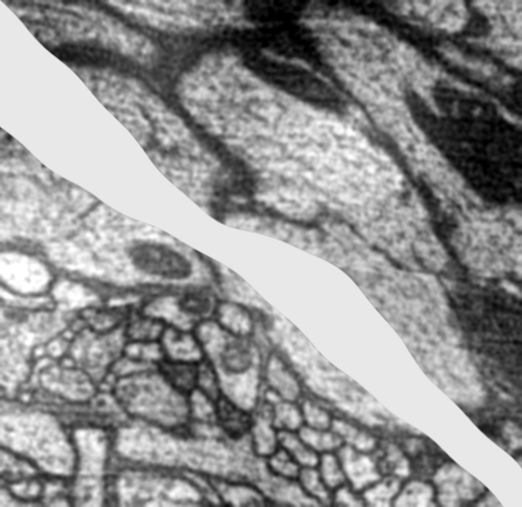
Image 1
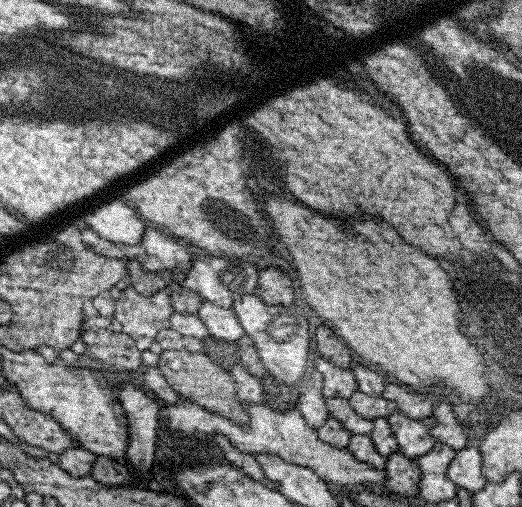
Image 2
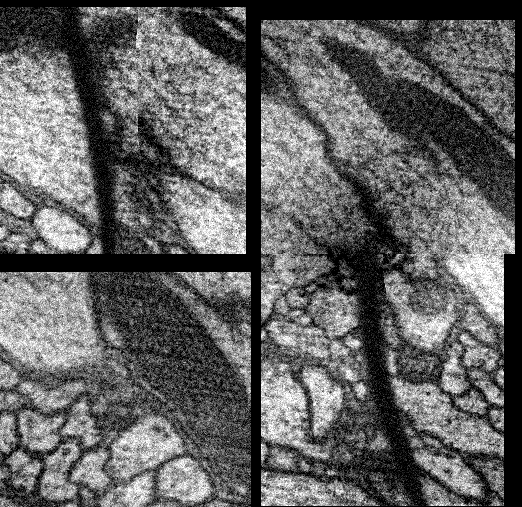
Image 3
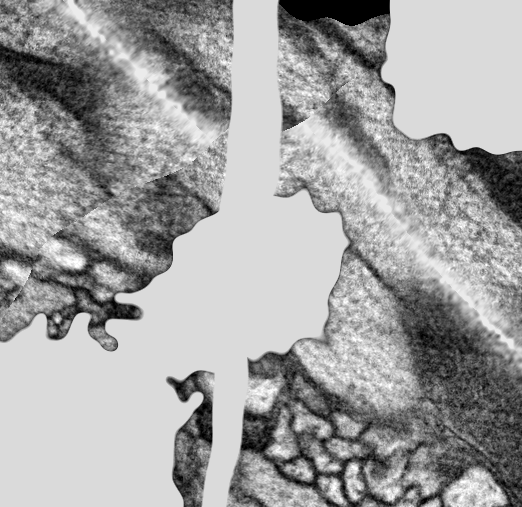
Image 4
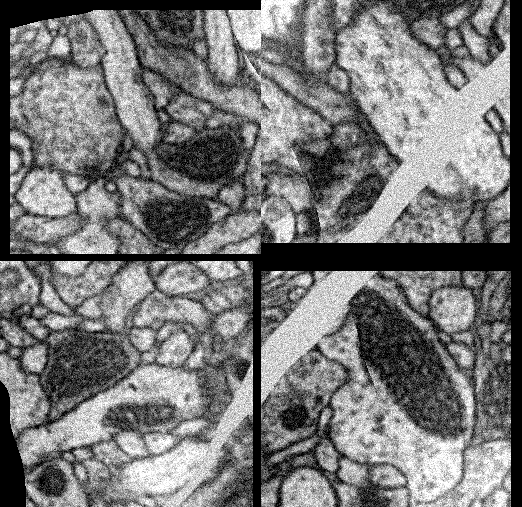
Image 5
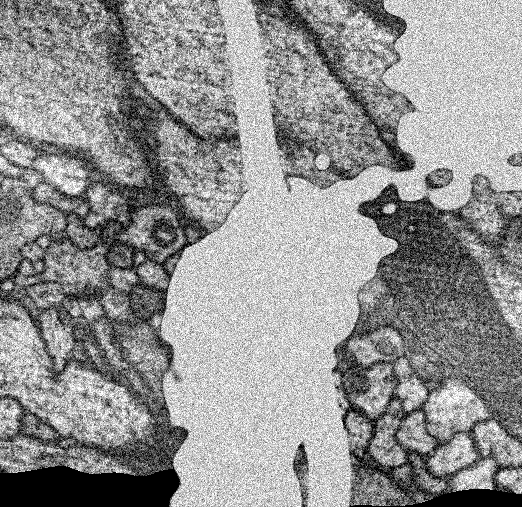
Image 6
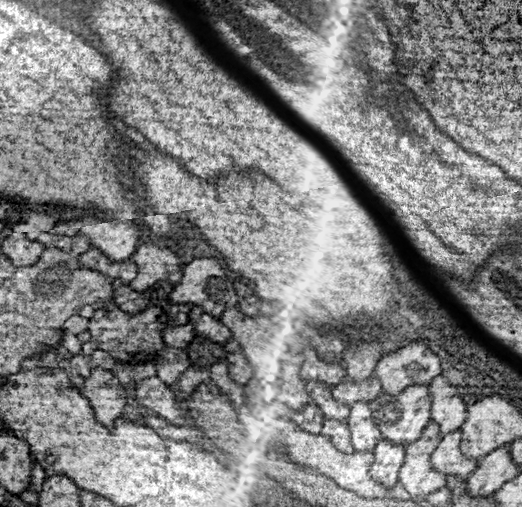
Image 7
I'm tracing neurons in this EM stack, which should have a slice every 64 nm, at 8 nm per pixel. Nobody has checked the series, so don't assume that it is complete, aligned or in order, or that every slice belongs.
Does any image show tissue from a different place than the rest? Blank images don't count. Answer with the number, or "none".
5

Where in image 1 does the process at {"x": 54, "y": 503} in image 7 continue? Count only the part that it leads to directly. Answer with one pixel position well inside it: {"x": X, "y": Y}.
{"x": 28, "y": 490}

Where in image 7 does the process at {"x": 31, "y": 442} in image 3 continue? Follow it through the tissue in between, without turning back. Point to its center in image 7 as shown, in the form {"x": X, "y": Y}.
{"x": 404, "y": 417}

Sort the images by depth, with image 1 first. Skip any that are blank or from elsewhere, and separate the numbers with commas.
1, 2, 3, 4, 6, 7

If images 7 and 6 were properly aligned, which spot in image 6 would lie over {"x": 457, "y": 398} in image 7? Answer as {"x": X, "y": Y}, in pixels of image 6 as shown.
{"x": 422, "y": 378}

